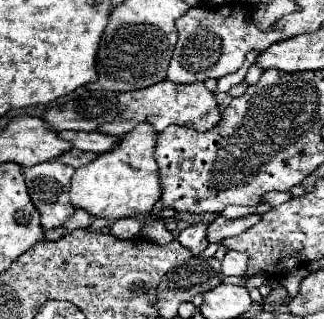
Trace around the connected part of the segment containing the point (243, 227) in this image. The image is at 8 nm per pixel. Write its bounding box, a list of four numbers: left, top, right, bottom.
[207,213,261,243]

